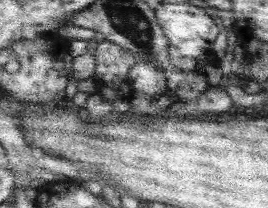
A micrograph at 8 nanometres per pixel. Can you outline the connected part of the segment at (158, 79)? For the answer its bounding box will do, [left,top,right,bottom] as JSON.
[128,60,167,98]

